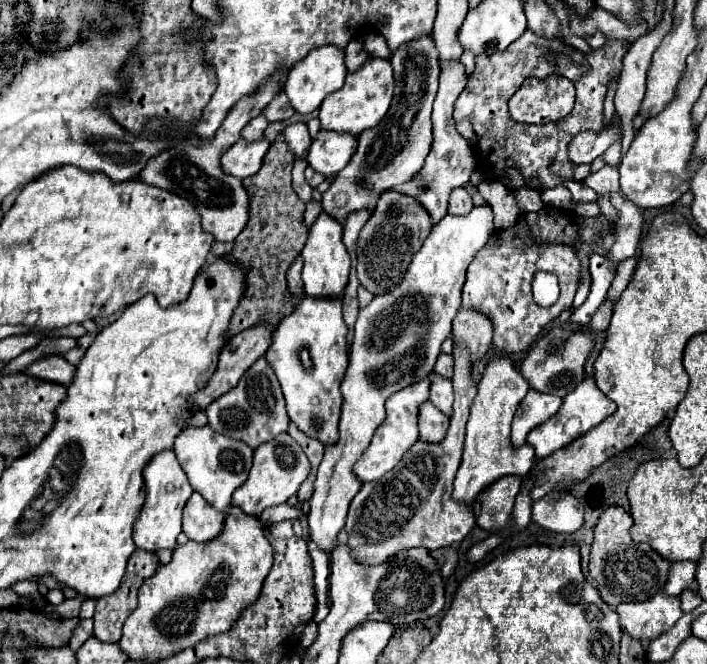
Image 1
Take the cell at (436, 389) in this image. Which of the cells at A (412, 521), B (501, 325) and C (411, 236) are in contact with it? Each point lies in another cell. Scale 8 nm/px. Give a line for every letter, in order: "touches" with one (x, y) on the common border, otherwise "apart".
A: touches (454, 396)
B: apart
C: apart

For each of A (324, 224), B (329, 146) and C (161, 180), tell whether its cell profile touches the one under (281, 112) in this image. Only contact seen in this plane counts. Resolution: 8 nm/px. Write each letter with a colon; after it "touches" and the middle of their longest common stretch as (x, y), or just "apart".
A: apart
B: apart
C: touches (270, 100)

